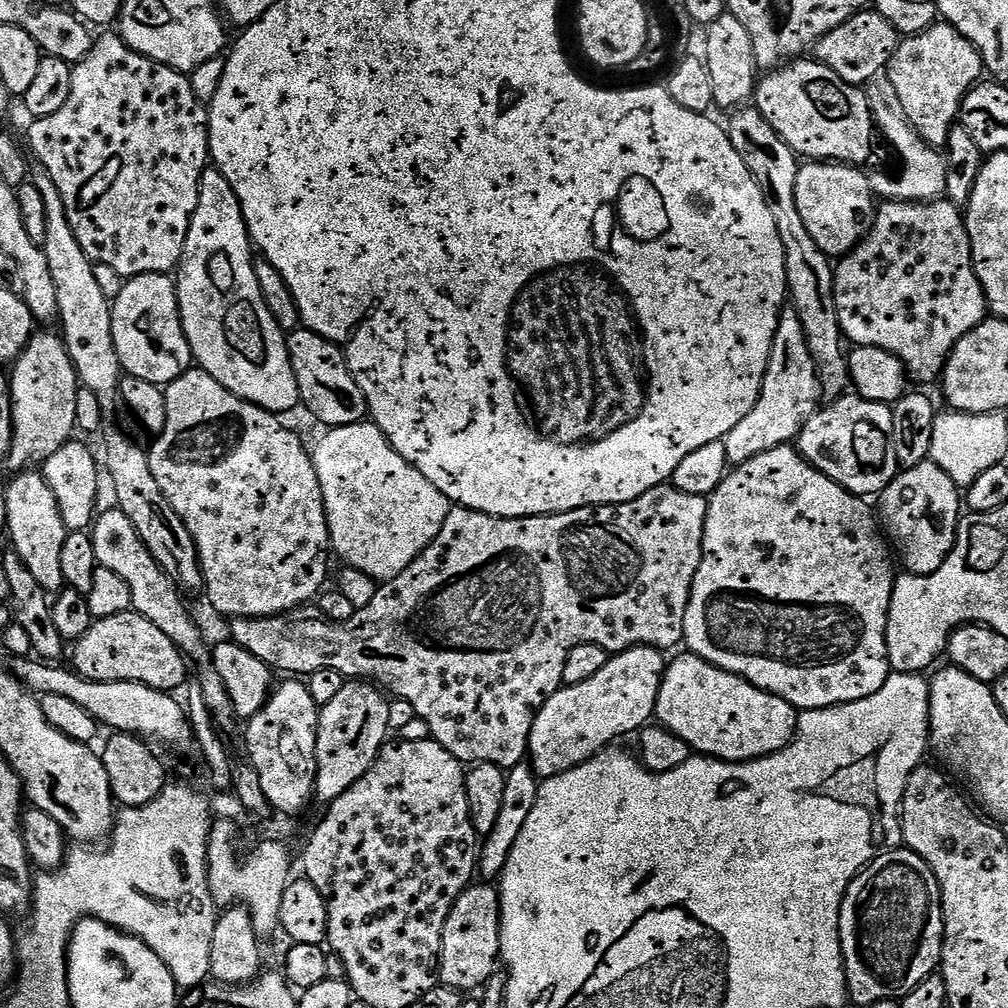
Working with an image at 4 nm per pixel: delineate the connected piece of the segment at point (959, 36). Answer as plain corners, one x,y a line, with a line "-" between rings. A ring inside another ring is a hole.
937,22
913,36
903,37
897,43
886,69
886,77
888,76
889,82
892,83
892,92
897,100
895,103
904,119
931,148
940,150
947,145
948,132
957,123
964,95
985,75
985,72
984,60
980,57
979,50
953,24

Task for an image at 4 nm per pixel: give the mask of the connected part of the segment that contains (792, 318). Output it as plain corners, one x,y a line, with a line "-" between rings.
785,306
780,310
778,330
774,334
774,346
758,402
754,402
754,410
750,410
750,414
746,414
746,418
742,418
742,422
738,422
738,426
734,426
734,430
730,430
730,434
723,439
729,465
741,464
766,450
778,447
779,444
795,441
800,435
801,426
812,417
821,400
820,379
816,373
814,358
810,354
810,346
806,342
806,330
802,328
802,322
799,321
795,309

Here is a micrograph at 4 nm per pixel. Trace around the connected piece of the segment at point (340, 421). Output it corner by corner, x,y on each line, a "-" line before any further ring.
303,326
297,328
294,332
287,333
286,339
294,378
298,382
298,390
300,391
300,404
303,407
308,407
309,414
318,423
324,424
325,429
341,428
342,426
361,423
369,415
368,403
350,370
350,366
346,362
343,348
339,348
334,342
322,338
316,332
312,332
309,328

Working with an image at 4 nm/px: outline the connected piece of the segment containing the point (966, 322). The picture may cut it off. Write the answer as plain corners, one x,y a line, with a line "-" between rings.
947,198
929,200
927,202
913,202
911,200
890,200
881,203
875,209
872,223
868,225
867,232
860,239
860,243
851,252
839,257
835,261
833,276
833,304
837,308
840,329
844,331
844,339
849,345
865,348
874,346
878,350
886,350
894,354
904,363
904,369
908,371
909,377
920,384
928,384
931,380
939,381
944,374
944,367
954,350
954,346
970,330
974,330
989,315
988,300
984,296
982,286
976,277
976,271
972,265
972,247
968,231
964,225
961,209

